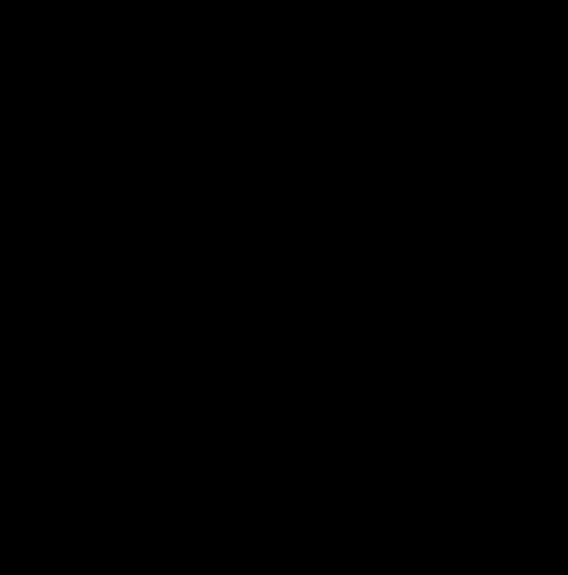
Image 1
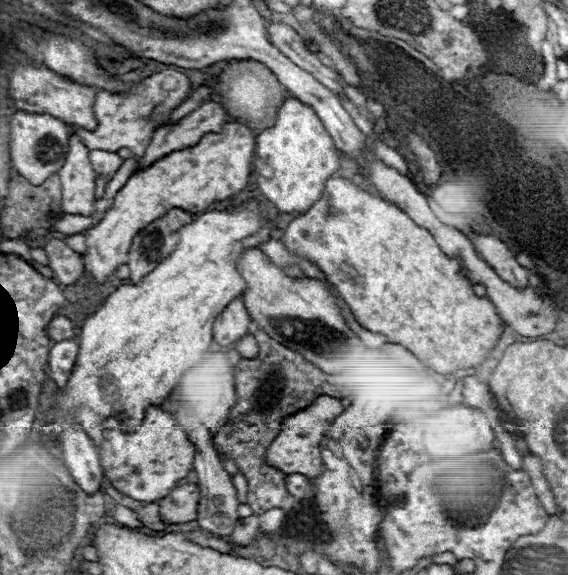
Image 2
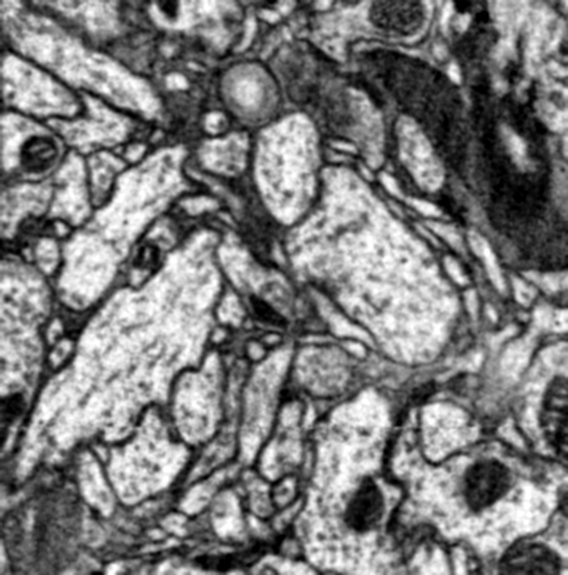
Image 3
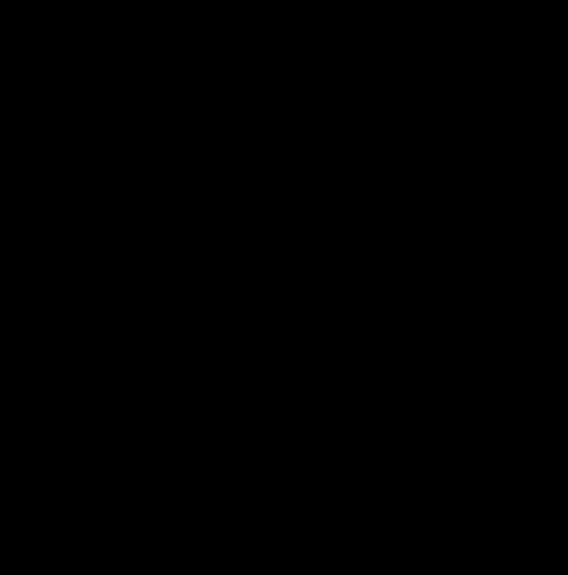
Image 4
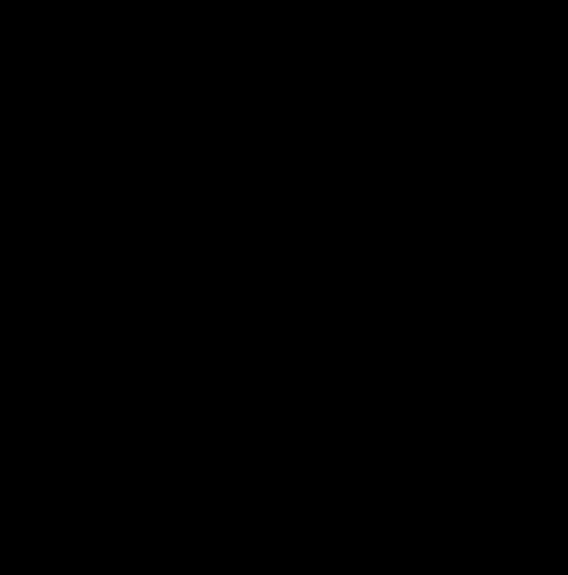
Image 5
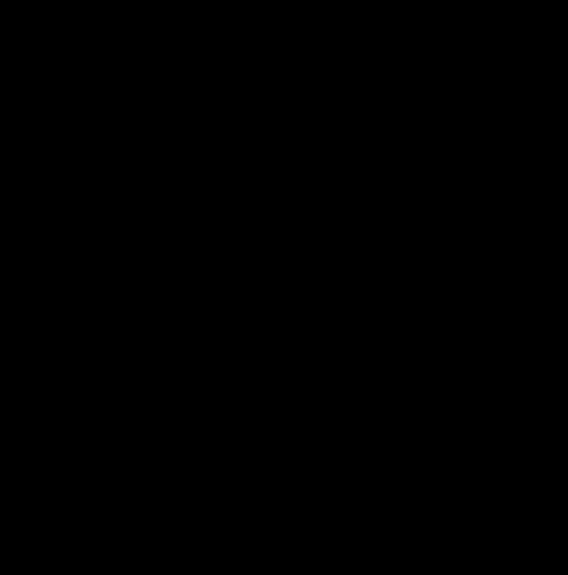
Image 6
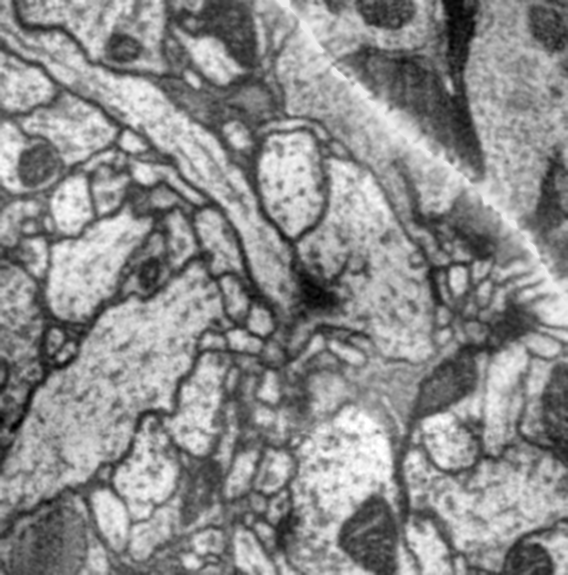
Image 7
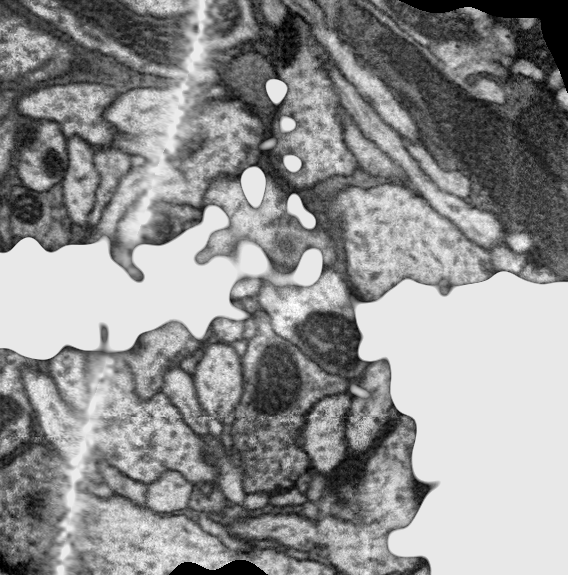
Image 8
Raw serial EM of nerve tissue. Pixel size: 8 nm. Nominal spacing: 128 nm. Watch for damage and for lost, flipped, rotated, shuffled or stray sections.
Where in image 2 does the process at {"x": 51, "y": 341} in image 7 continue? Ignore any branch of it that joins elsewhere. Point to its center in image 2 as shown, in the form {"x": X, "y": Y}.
{"x": 59, "y": 329}

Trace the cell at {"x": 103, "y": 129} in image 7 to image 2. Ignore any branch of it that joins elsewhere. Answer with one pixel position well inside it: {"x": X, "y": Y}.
{"x": 125, "y": 120}

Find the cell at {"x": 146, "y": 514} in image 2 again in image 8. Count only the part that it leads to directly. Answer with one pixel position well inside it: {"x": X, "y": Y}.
{"x": 137, "y": 493}

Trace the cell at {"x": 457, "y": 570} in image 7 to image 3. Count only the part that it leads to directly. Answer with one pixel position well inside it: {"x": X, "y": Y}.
{"x": 459, "y": 559}

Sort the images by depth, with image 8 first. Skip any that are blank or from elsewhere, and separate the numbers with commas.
8, 2, 3, 7

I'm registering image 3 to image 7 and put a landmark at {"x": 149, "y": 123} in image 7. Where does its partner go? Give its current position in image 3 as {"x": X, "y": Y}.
{"x": 143, "y": 116}

